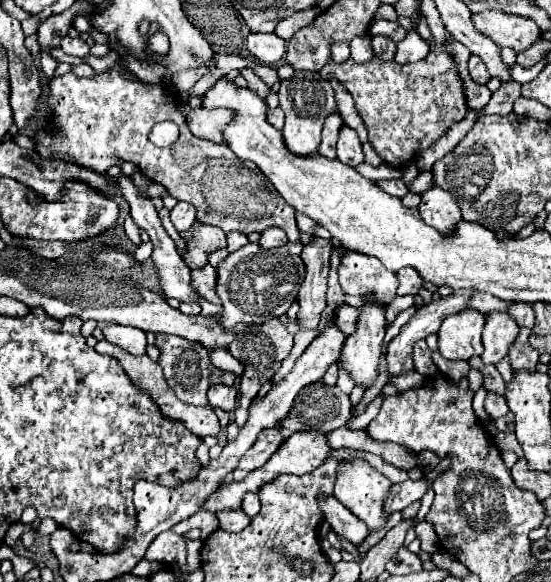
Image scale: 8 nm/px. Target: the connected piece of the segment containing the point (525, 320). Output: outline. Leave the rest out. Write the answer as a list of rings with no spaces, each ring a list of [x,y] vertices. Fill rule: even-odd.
[[[526,302],[512,304],[512,306],[508,306],[508,312],[516,318],[518,326],[526,326],[526,328],[532,328],[534,326],[534,310],[532,310],[532,304],[526,304]]]

